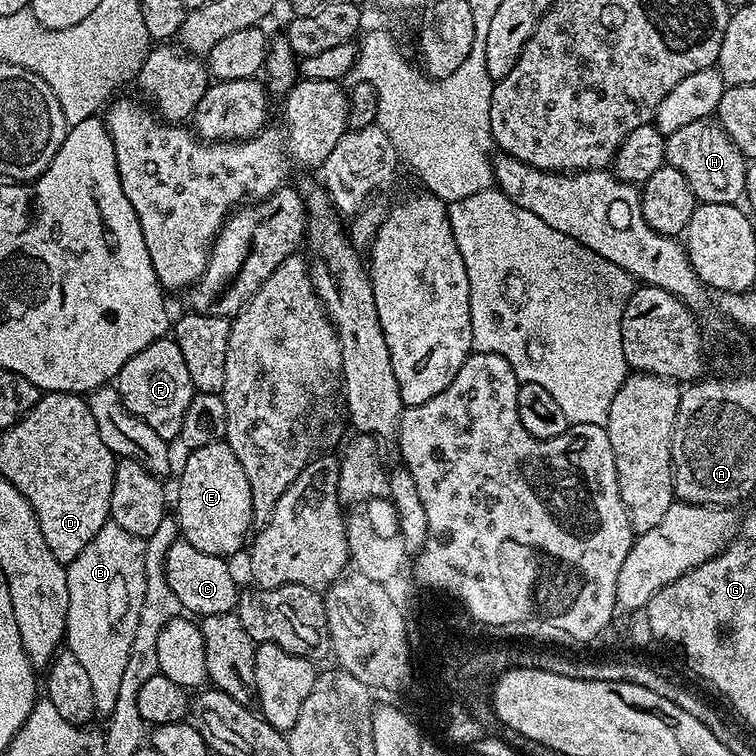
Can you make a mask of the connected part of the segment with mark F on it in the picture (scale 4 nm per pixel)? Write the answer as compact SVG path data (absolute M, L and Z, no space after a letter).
M161 338L150 342L146 350L138 350L126 366L116 375L114 386L130 414L142 418L158 438L169 442L175 441L182 430L182 420L186 418L192 397L197 390L192 385L190 370L186 366L186 358L182 358L182 350L175 339Z

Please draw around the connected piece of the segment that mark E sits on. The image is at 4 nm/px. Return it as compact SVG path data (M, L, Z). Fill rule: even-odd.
M224 440L210 446L198 446L187 453L184 469L180 472L180 485L176 488L174 519L179 535L202 554L232 558L249 539L253 531L250 478L242 470L242 462ZM252 528L252 529L251 529ZM248 531L249 536L248 536ZM248 536L248 537L247 537Z

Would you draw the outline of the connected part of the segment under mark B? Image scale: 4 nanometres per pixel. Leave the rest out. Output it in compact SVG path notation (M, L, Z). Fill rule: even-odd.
M109 522L102 526L102 530L98 530L98 534L94 534L90 546L86 546L86 550L82 550L82 554L78 554L78 558L74 558L74 562L66 565L68 570L68 593L70 594L66 648L67 651L74 654L74 658L78 658L78 662L82 662L82 666L86 669L86 675L90 677L90 687L94 689L94 706L97 713L100 714L112 712L114 710L114 702L118 702L118 689L122 682L122 670L126 670L126 658L130 654L130 642L134 642L134 630L138 630L138 610L142 610L142 598L146 594L144 541L145 537L129 534L127 530L122 530L122 526Z

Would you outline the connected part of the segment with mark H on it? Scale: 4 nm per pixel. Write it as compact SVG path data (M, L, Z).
M709 118L690 122L687 126L678 126L678 130L667 133L664 158L667 167L678 170L682 178L690 182L690 190L699 203L739 205L745 199L749 161L738 150L738 146L734 146L719 120Z

